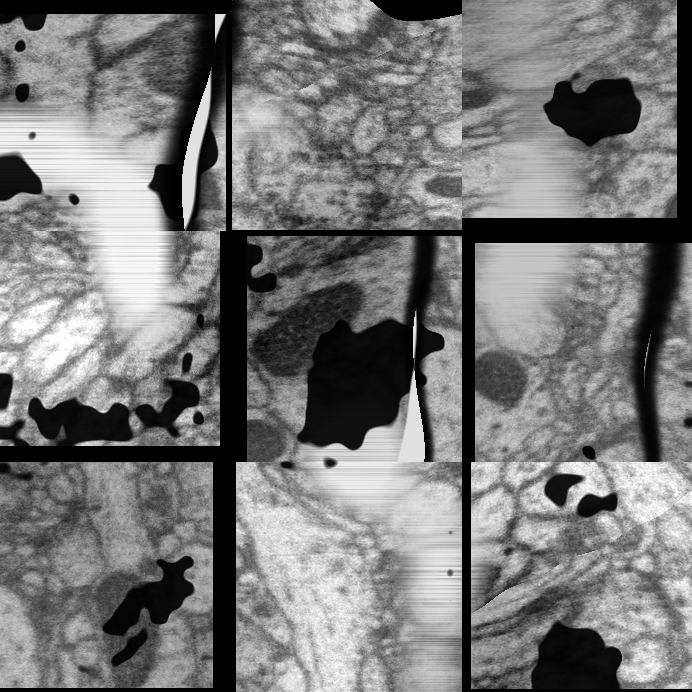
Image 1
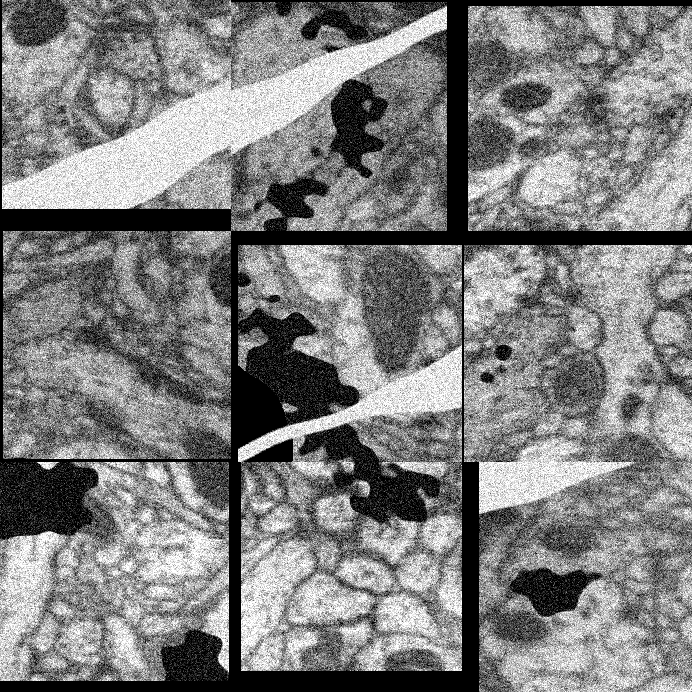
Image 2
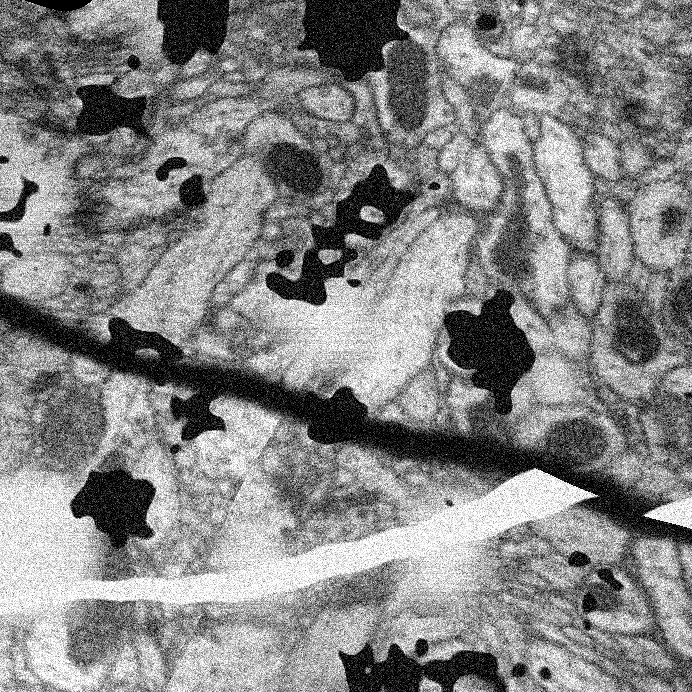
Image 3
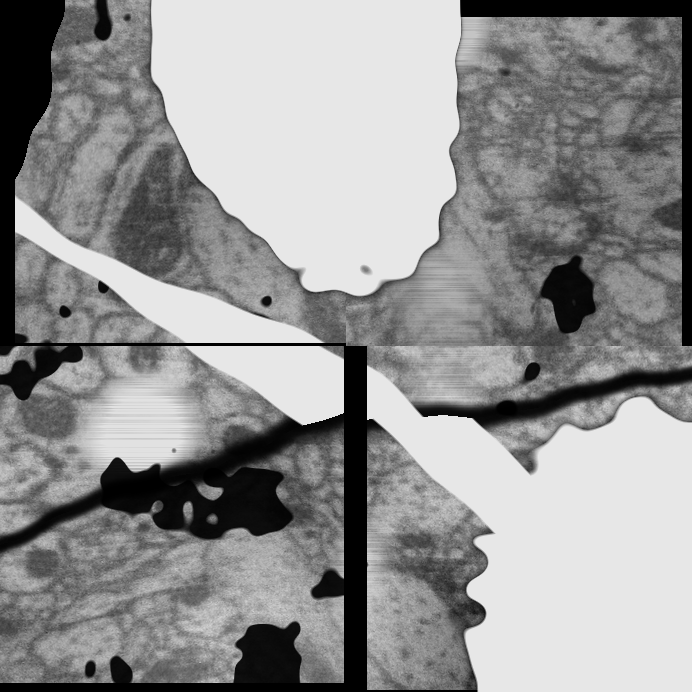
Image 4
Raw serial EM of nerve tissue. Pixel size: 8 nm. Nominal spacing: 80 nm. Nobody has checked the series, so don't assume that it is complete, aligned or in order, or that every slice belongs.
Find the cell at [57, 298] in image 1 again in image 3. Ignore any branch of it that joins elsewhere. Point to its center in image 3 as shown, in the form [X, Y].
[606, 162]

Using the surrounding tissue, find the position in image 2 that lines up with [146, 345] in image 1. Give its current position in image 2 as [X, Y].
[325, 470]

